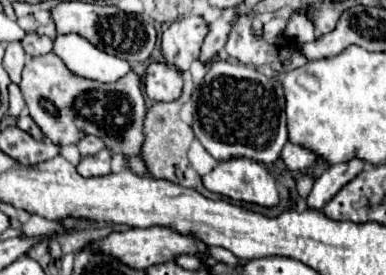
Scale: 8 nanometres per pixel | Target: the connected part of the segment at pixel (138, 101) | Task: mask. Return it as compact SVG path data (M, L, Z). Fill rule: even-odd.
M51 51L43 57L33 57L25 65L19 89L25 97L33 121L49 141L65 147L79 143L85 135L95 135L103 139L105 147L111 153L121 153L123 157L127 157L129 169L135 175L151 177L145 161L139 157L145 141L143 123L147 115L147 103L143 83L137 73L131 71L115 83L87 81L83 77L75 77Z

